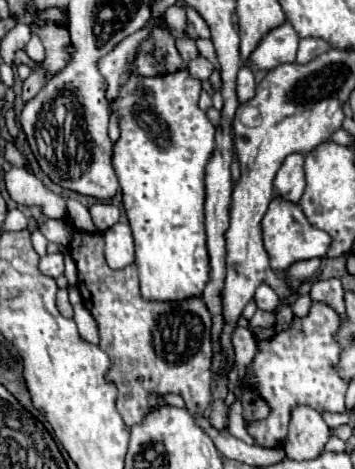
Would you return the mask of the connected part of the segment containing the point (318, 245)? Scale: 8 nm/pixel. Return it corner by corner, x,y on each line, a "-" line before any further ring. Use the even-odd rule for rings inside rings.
275,195
269,203
265,221
263,221
263,243
271,257
273,269
287,269
297,261
313,259
313,257
325,257
327,247
331,245
331,237
325,231
315,231
307,217
303,215
301,207
297,203
291,203
283,199
281,195

